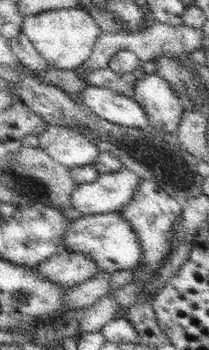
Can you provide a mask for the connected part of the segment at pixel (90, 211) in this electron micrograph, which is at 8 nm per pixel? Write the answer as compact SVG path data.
M122 166L116 172L101 174L94 182L78 185L71 194L70 203L82 217L119 213L132 200L133 192L141 180L135 172Z

